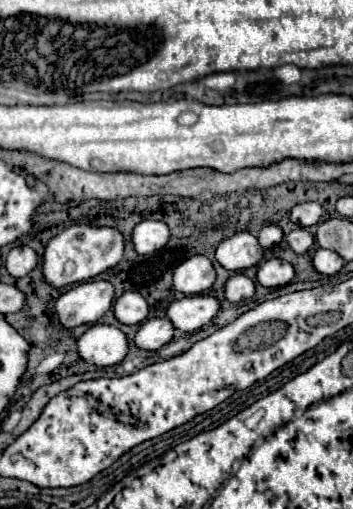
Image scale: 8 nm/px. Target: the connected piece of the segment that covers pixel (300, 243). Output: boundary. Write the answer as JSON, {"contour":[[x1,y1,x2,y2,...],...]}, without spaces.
{"contour":[[296,228,296,230,292,230,292,232,286,236,286,240,288,240,290,248,292,248,294,252,298,252,298,254,304,254,304,252,308,252,308,250,314,246,314,236,312,236,306,228]]}

